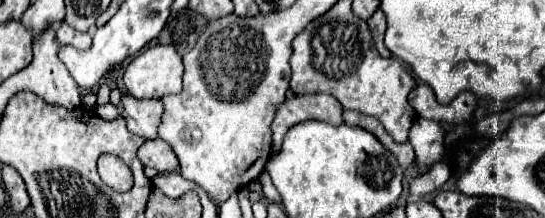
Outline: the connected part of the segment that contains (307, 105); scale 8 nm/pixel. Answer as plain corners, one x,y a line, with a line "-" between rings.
305,94
293,96
279,106
277,116
273,120
273,152
281,148
283,136
287,130
305,120
323,120
329,124
343,124
343,106
331,94

